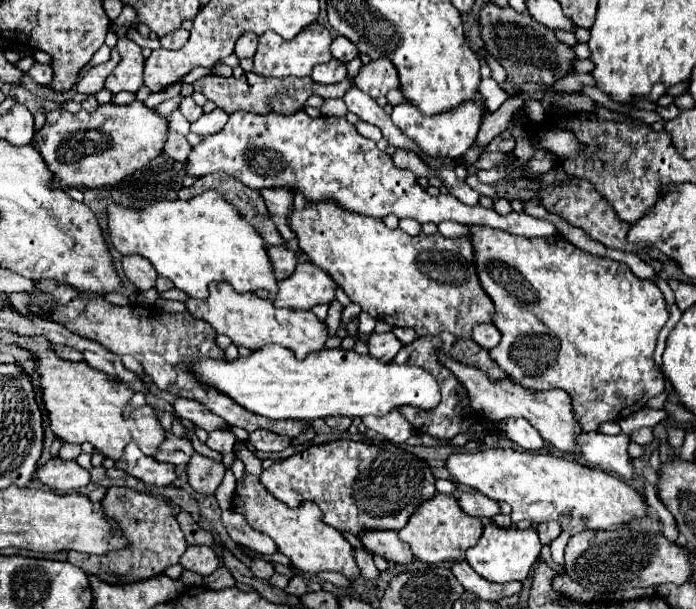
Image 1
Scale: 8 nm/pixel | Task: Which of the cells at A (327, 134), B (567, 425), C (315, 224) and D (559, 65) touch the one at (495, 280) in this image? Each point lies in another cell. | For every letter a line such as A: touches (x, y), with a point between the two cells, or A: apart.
A: touches (513, 234)
B: touches (550, 389)
C: touches (480, 279)
D: apart

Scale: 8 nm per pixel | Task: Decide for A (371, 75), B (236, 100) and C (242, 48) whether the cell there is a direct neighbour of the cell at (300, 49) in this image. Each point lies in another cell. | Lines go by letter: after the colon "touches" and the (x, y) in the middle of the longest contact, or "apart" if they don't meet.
A: apart
B: touches (279, 77)
C: touches (256, 47)

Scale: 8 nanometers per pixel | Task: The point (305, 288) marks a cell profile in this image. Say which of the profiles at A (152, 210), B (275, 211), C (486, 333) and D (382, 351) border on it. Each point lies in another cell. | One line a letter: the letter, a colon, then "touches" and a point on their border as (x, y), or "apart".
A: touches (275, 290)
B: apart
C: apart
D: apart

